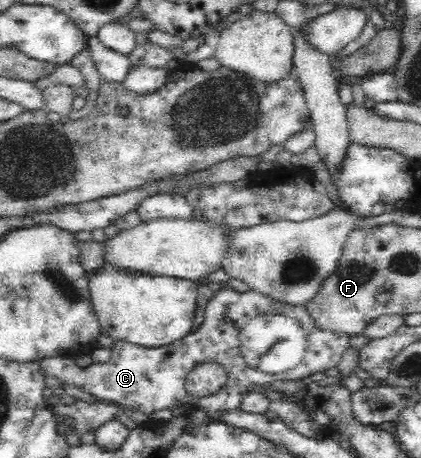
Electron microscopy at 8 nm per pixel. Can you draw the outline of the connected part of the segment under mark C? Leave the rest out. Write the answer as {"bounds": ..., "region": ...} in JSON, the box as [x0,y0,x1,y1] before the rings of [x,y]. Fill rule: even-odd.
{"bounds":[41,289,351,421],"region":[[[220,289],[210,299],[204,314],[204,322],[196,332],[182,337],[173,344],[159,348],[141,348],[123,341],[115,341],[111,349],[111,358],[105,364],[91,364],[86,368],[78,368],[74,360],[66,356],[56,356],[41,362],[44,376],[56,377],[61,384],[74,384],[84,392],[95,396],[99,400],[111,401],[132,410],[142,411],[148,415],[168,408],[170,410],[191,405],[202,408],[210,421],[218,411],[238,409],[240,401],[250,390],[250,386],[264,386],[280,379],[303,379],[318,372],[337,367],[342,354],[351,345],[351,338],[346,332],[333,332],[319,328],[305,307],[294,307],[274,303],[270,298],[260,295],[254,290],[240,293],[232,289]],[[264,314],[282,314],[294,318],[308,338],[314,338],[314,344],[308,344],[304,358],[296,368],[285,373],[268,374],[261,370],[249,368],[241,356],[239,335],[246,322]],[[216,363],[226,371],[227,379],[218,392],[209,397],[192,397],[186,391],[186,376],[197,365]]]}

